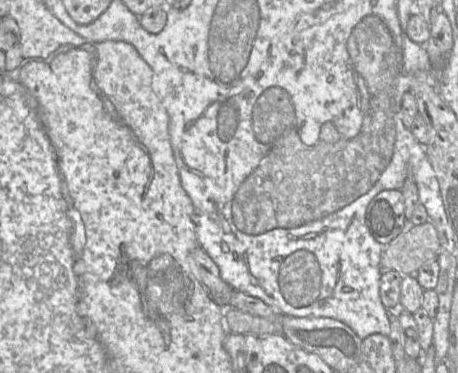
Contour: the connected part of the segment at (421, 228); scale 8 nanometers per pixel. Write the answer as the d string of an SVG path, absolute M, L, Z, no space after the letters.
M430 220L418 226L408 226L384 247L382 271L416 274L423 265L437 258L439 249L438 231Z

